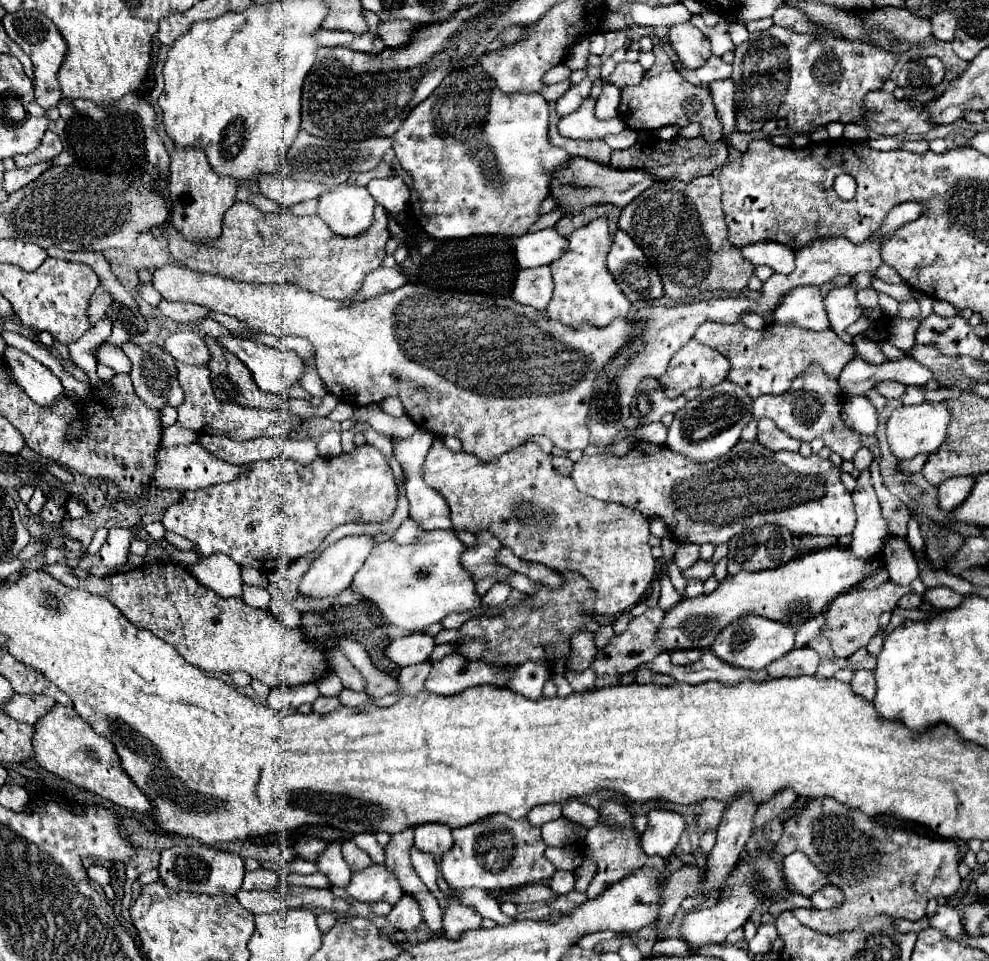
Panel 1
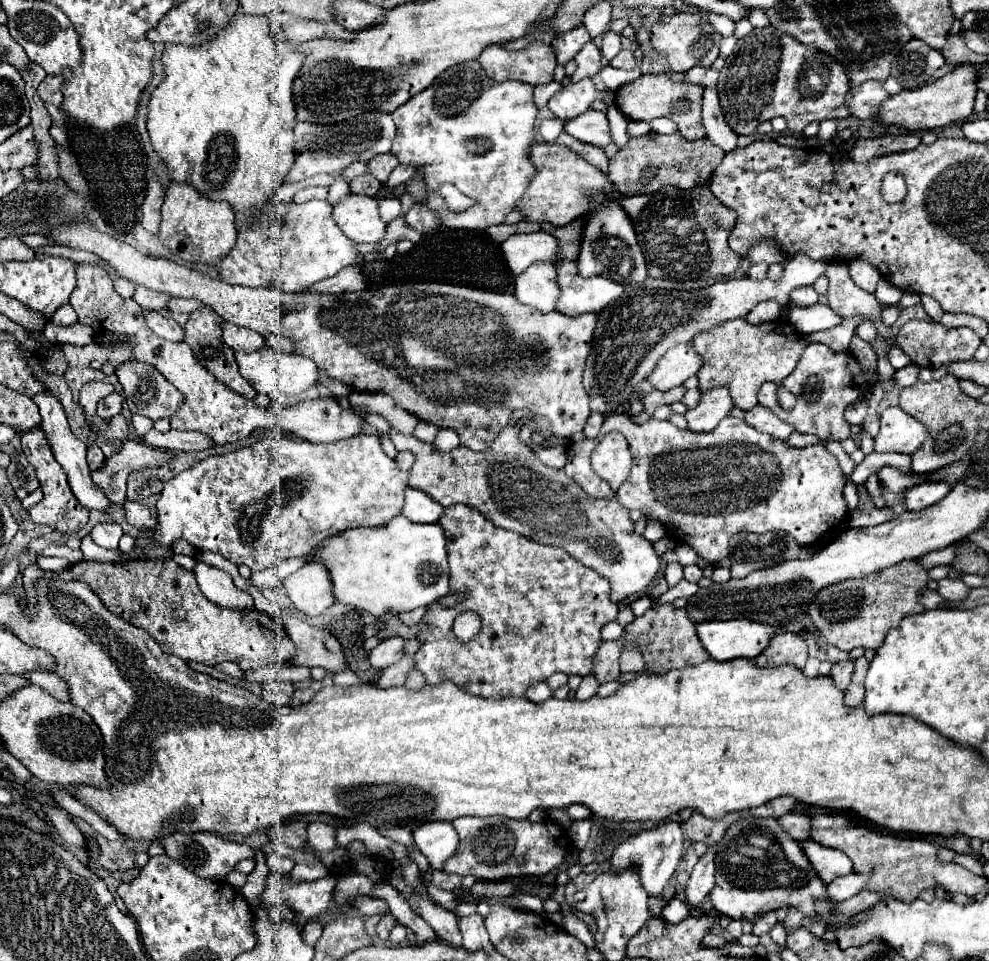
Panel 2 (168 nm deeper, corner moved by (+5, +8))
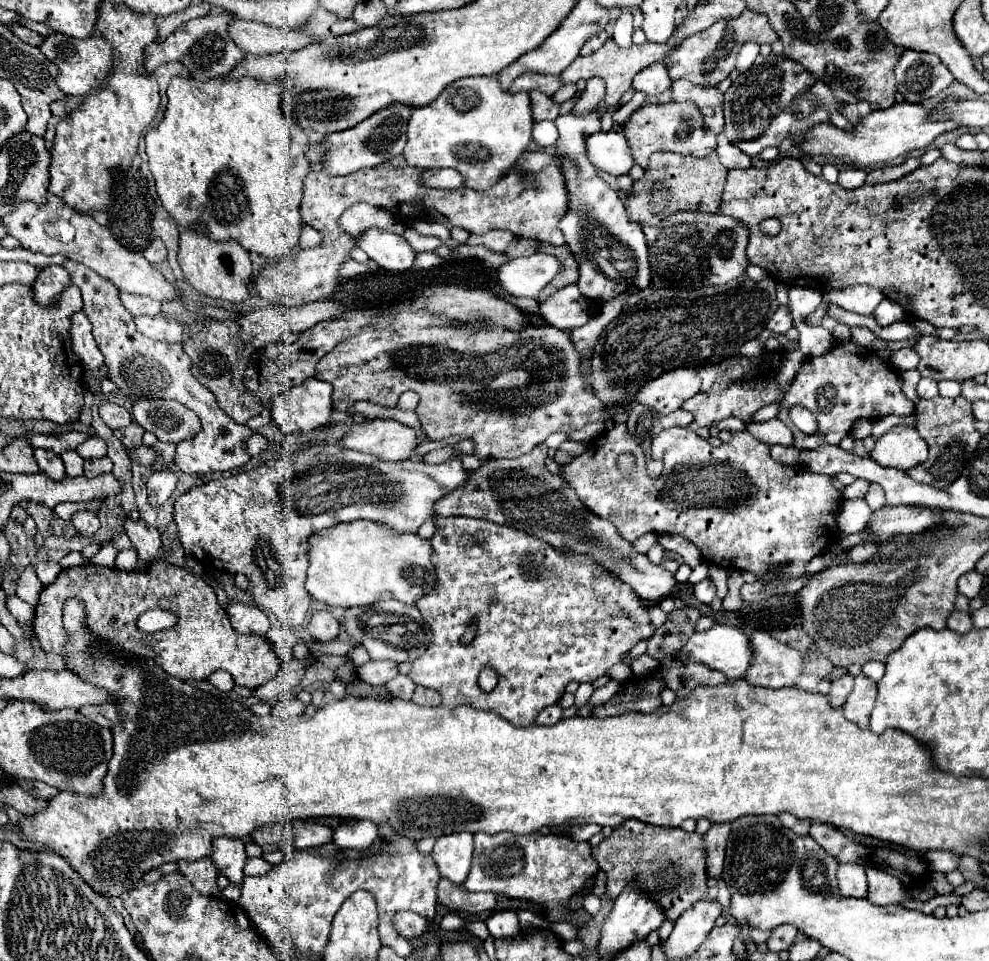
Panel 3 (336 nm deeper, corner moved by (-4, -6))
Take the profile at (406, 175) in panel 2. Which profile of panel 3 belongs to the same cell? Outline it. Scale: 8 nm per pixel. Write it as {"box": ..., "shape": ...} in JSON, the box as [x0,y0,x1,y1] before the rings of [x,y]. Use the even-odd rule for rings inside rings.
{"box":[423,168,465,188],"shape":[[[451,168],[425,170],[423,184],[431,186],[431,188],[461,188],[461,186],[465,186],[463,176],[457,170],[451,170]]]}

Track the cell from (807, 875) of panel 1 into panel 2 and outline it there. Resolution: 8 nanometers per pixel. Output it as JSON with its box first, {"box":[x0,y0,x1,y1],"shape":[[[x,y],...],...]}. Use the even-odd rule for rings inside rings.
{"box":[800,840,852,884],"shape":[[[804,840],[800,844],[802,852],[806,852],[806,858],[810,860],[810,864],[814,864],[814,870],[818,872],[818,876],[822,876],[824,884],[852,872],[852,862],[844,852],[834,848],[824,848],[812,840]]]}

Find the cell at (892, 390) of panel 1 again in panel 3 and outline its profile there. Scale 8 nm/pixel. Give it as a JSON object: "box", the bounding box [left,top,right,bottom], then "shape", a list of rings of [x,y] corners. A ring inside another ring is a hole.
{"box":[917,378,939,398],"shape":[[[921,378],[919,386],[917,386],[919,398],[935,398],[935,396],[939,396],[937,384],[939,384],[939,382],[933,380],[933,378]]]}

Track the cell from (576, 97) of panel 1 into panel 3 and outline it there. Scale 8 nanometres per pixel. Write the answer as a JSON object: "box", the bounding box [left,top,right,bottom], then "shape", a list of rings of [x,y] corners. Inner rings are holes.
{"box":[555,114,651,302],"shape":[[[565,114],[555,120],[555,126],[559,130],[555,158],[561,164],[569,196],[567,214],[561,218],[559,230],[563,232],[565,244],[569,246],[571,254],[579,264],[581,276],[577,286],[581,294],[597,302],[607,302],[631,286],[637,286],[639,290],[649,288],[651,270],[643,230],[639,224],[627,218],[619,194],[601,176],[597,176],[597,168],[591,166],[587,158],[585,140],[587,136],[591,136],[591,132],[599,132],[599,118],[595,114]]]}

